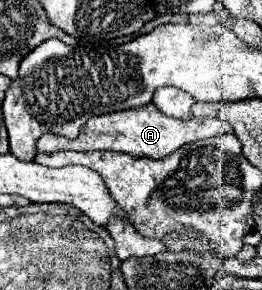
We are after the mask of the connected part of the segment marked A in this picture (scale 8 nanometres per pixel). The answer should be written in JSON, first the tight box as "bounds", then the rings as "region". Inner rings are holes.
{"bounds":[36,104,232,160],"region":[[[148,104],[144,108],[132,108],[132,110],[120,110],[120,112],[96,116],[84,124],[78,138],[74,138],[74,140],[68,140],[68,138],[56,136],[56,134],[44,134],[36,142],[36,152],[52,154],[52,152],[60,152],[60,150],[76,150],[76,152],[112,150],[112,152],[124,152],[124,154],[138,156],[138,158],[162,160],[164,156],[170,156],[184,144],[196,142],[200,138],[212,138],[212,136],[224,134],[224,132],[232,132],[232,126],[224,120],[216,120],[216,118],[178,120],[178,118],[166,116],[154,104]]]}

